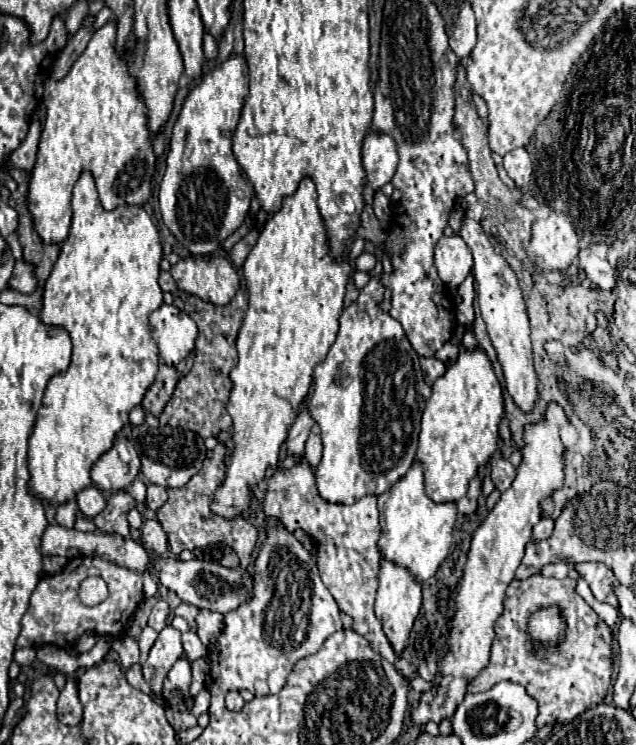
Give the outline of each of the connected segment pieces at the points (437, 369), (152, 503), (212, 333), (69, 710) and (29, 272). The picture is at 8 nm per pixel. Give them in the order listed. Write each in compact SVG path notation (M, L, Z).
M421 357L421 369L425 371L425 381L427 381L429 385L447 371L445 363L441 363L441 361L435 359L435 357L429 357L429 359L427 359L427 357Z
M147 485L147 507L157 511L167 499L167 489L161 485Z
M245 287L239 289L235 299L227 305L213 305L209 301L203 301L199 297L187 297L185 301L185 313L197 323L199 337L195 341L197 357L193 363L193 369L179 379L173 397L165 405L159 421L161 427L189 427L193 433L201 437L217 437L221 431L231 429L231 417L225 411L225 405L229 401L229 389L231 379L229 371L237 363L237 331L241 325L241 319L245 315L249 293Z
M67 681L65 689L59 695L57 701L57 717L65 725L79 725L83 717L83 705L77 697L77 685L73 681Z
M19 261L15 265L13 277L9 279L9 289L17 291L17 293L27 293L27 295L35 293L37 281L35 281L35 275L33 275L33 267L27 265L25 261Z

